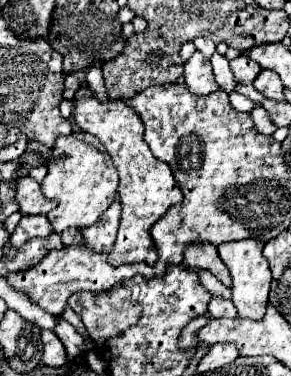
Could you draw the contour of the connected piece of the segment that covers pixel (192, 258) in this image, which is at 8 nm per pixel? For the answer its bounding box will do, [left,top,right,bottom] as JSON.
[184,245,232,287]

